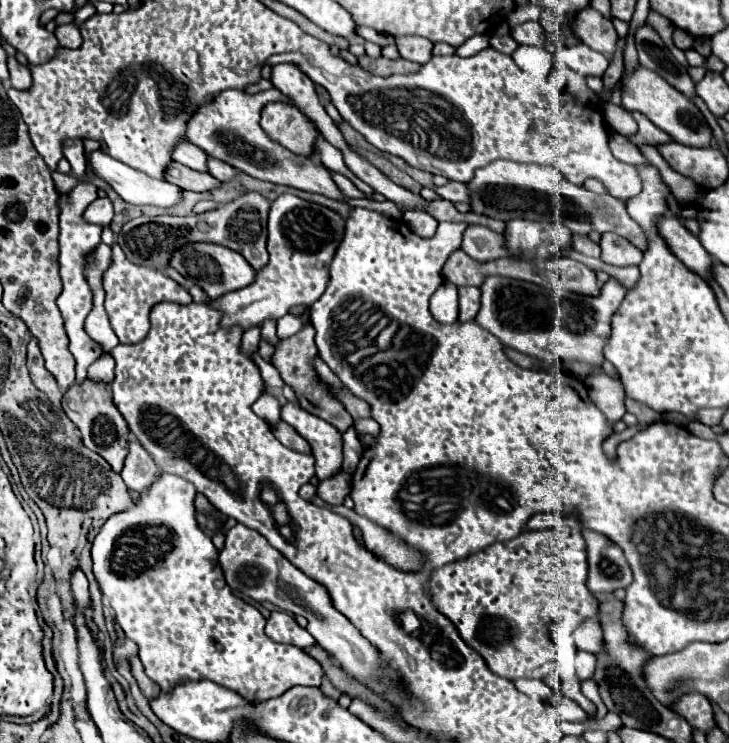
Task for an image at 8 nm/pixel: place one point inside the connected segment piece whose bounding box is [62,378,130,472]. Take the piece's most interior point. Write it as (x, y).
(90, 406)

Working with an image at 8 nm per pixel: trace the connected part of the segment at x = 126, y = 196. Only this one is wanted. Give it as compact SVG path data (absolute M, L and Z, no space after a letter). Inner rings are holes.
M100 150L92 152L90 164L94 172L106 180L128 204L146 204L172 208L184 200L184 190L168 184L166 180L156 180L140 170L134 170Z

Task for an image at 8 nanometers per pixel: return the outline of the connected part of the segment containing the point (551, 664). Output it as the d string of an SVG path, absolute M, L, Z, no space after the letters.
M558 526L542 532L524 530L514 540L496 542L466 560L452 562L432 574L428 588L436 608L454 622L464 642L486 660L494 674L512 682L520 678L544 680L554 674L562 682L560 692L576 700L588 714L594 714L596 706L582 696L580 682L574 672L574 658L578 652L578 646L574 644L574 630L588 618L596 618L600 622L600 602L586 588L586 580L586 544L580 528Z

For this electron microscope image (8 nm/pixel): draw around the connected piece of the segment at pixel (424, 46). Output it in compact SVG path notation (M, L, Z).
M404 36L404 38L396 38L396 46L400 50L400 56L410 60L410 62L418 62L418 64L426 64L434 54L434 42L428 42L420 36Z

